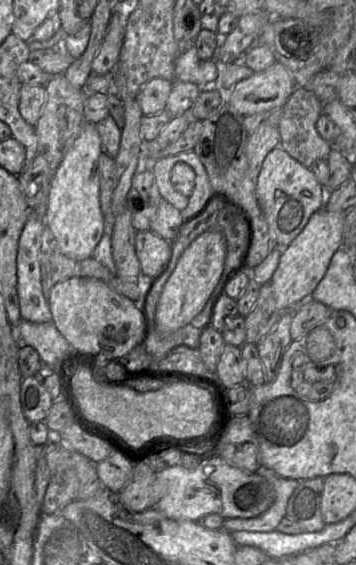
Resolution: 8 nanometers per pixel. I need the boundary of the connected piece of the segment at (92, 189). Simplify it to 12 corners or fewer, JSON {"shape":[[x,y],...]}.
{"shape":[[84,121],[54,173],[46,226],[63,254],[92,257],[105,233],[101,139]]}

